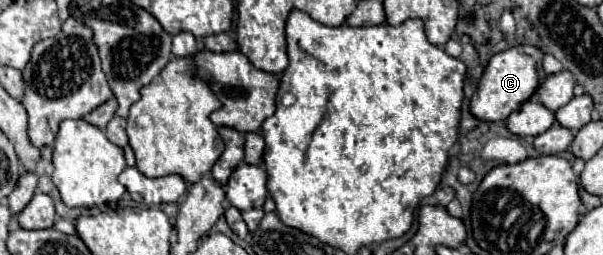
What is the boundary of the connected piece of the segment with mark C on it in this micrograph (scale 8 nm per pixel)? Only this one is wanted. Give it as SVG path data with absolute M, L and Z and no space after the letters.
M517 45L491 57L477 91L471 97L471 113L481 121L505 121L515 109L519 109L539 87L539 61L543 51L533 45Z

